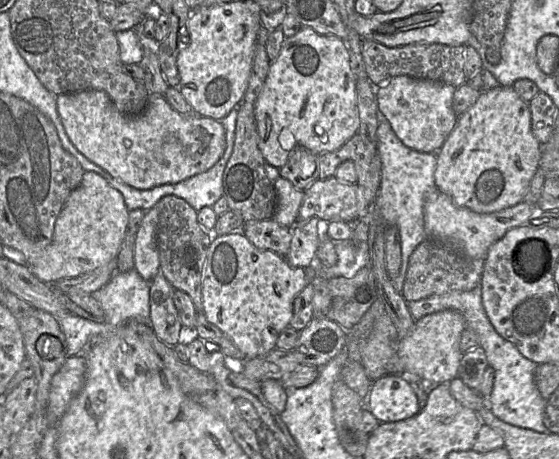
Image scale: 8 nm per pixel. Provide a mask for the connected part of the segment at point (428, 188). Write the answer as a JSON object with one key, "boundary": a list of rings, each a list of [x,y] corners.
{"boundary":[[[387,120],[379,122],[376,134],[377,150],[382,162],[381,186],[376,207],[384,225],[393,225],[399,230],[401,267],[398,276],[392,280],[392,286],[396,292],[402,294],[409,257],[428,238],[424,227],[424,206],[438,190],[434,181],[436,152],[420,152],[405,146]]]}

